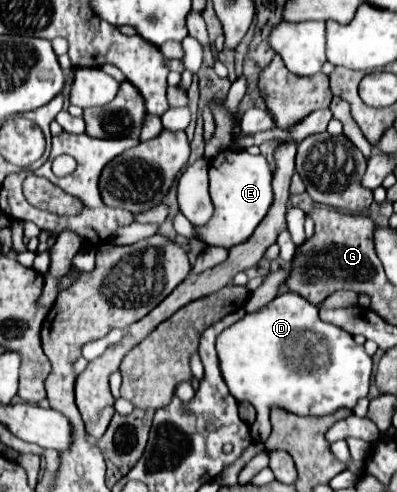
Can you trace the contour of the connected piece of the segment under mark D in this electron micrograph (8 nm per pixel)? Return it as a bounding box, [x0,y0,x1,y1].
[217,291,373,441]

